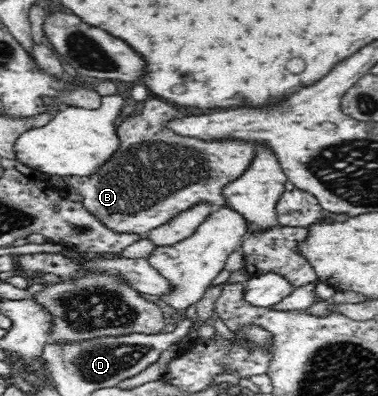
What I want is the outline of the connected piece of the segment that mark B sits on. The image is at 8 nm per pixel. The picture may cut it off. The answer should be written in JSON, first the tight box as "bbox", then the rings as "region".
{"bbox":[66,98,256,236],"region":[[[147,98],[142,111],[130,116],[120,117],[116,122],[119,150],[99,166],[97,174],[91,176],[66,177],[67,186],[77,188],[83,195],[83,206],[103,226],[113,232],[139,234],[144,236],[155,227],[169,222],[176,214],[190,209],[198,202],[207,201],[217,206],[226,205],[222,188],[239,178],[251,164],[256,145],[251,141],[221,139],[218,141],[201,140],[181,136],[167,127],[167,120],[199,114],[193,109],[179,107],[159,98]]]}

